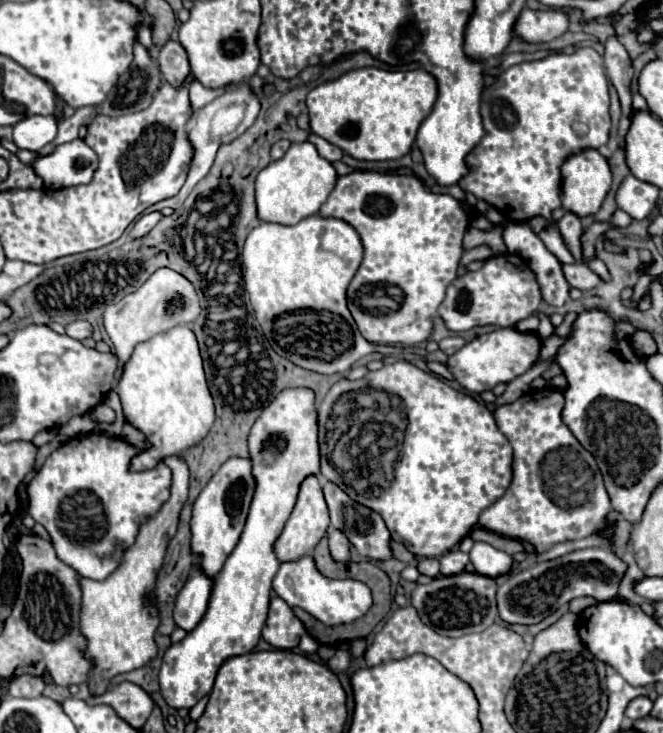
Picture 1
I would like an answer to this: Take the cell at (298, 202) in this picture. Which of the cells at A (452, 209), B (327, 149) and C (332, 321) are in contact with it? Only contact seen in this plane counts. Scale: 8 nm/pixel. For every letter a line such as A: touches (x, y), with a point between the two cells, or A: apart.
A: touches (328, 195)
B: touches (318, 151)
C: touches (289, 224)

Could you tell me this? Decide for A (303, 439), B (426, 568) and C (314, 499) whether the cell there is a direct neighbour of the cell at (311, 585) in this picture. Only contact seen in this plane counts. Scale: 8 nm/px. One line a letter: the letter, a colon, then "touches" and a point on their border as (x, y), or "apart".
A: touches (274, 575)
B: apart
C: touches (297, 558)

